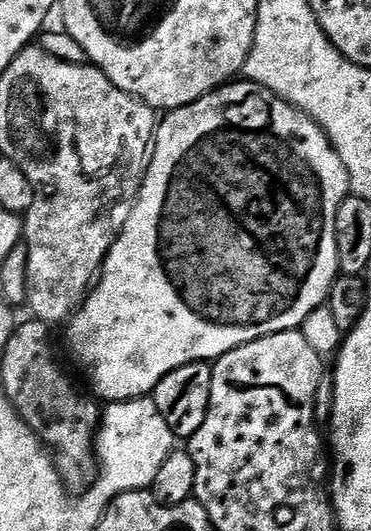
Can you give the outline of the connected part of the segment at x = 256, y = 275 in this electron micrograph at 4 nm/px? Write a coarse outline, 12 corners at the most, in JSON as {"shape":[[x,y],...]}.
{"shape":[[231,81],[165,112],[64,327],[93,394],[301,328],[348,169]]}

